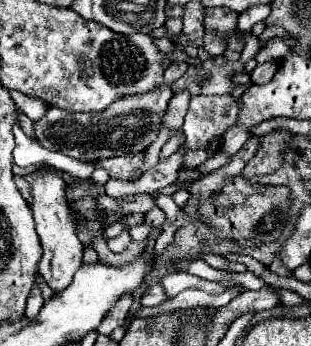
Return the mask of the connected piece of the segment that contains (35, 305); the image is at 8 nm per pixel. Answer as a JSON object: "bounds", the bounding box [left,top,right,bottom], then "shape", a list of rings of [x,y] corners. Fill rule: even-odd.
{"bounds":[25,287,43,317],"shape":[[[33,287],[33,289],[31,289],[31,293],[29,293],[29,297],[27,297],[27,309],[25,309],[25,315],[35,317],[41,305],[43,305],[41,291],[39,291],[39,287]]]}

